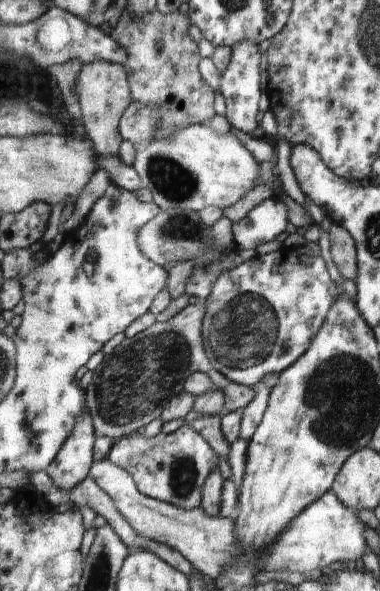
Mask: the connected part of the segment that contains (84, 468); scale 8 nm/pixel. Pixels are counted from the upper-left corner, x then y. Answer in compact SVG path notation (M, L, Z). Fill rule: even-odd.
M87 409L75 420L75 428L60 447L56 458L45 470L50 483L64 490L74 489L90 473L98 436L94 436L94 422Z

